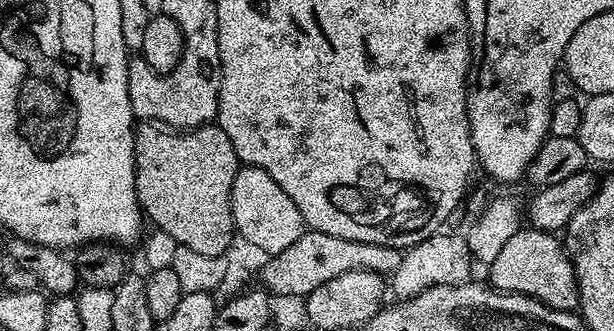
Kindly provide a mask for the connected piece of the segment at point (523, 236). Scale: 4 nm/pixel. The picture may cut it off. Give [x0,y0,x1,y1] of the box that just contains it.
[488,228,579,310]

